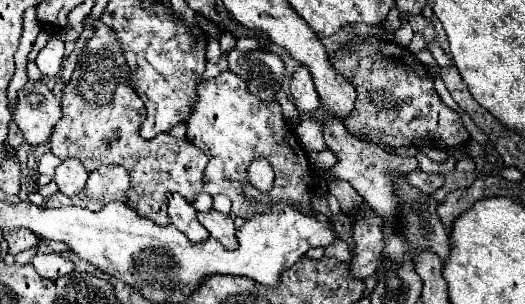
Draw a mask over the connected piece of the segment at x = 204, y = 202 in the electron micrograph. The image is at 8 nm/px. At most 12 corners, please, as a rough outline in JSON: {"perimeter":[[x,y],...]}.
{"perimeter":[[199,192],[191,204],[197,212],[211,210],[213,198]]}

